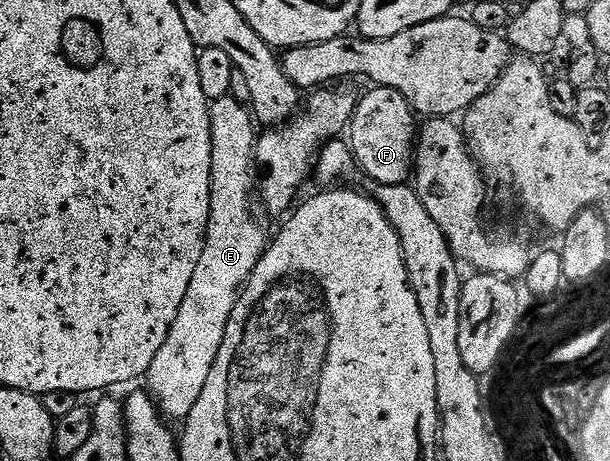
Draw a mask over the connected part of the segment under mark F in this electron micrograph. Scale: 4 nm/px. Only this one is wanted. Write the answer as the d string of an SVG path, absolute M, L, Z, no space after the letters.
M372 86L371 91L363 93L357 102L356 110L349 123L347 139L353 156L363 173L367 173L377 185L397 186L406 184L413 175L414 152L416 150L417 134L419 125L417 115L413 112L407 99L394 88Z

